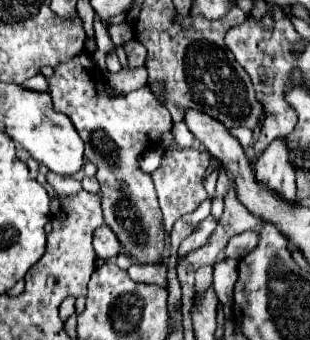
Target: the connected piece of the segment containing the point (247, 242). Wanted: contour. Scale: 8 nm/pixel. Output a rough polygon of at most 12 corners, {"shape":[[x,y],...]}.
{"shape":[[256,231],[230,239],[226,257],[242,259],[258,243]]}

